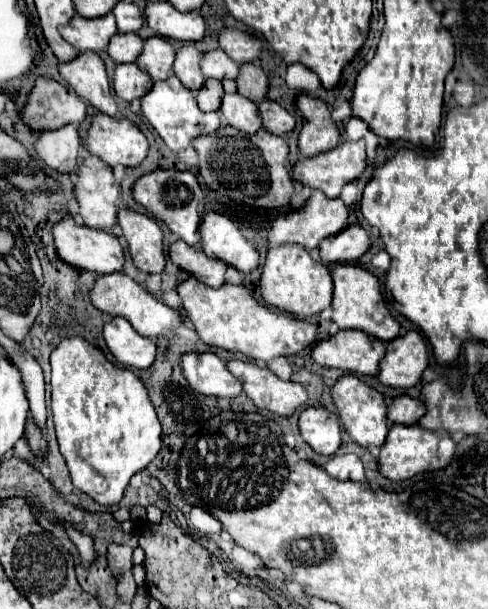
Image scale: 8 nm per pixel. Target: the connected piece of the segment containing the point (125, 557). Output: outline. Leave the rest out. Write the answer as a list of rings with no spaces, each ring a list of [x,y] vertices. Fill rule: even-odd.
[[[115,543],[110,544],[108,556],[110,556],[110,570],[112,570],[114,580],[118,580],[118,576],[124,570],[130,570],[132,568],[132,554],[133,549],[130,546],[118,546]]]

